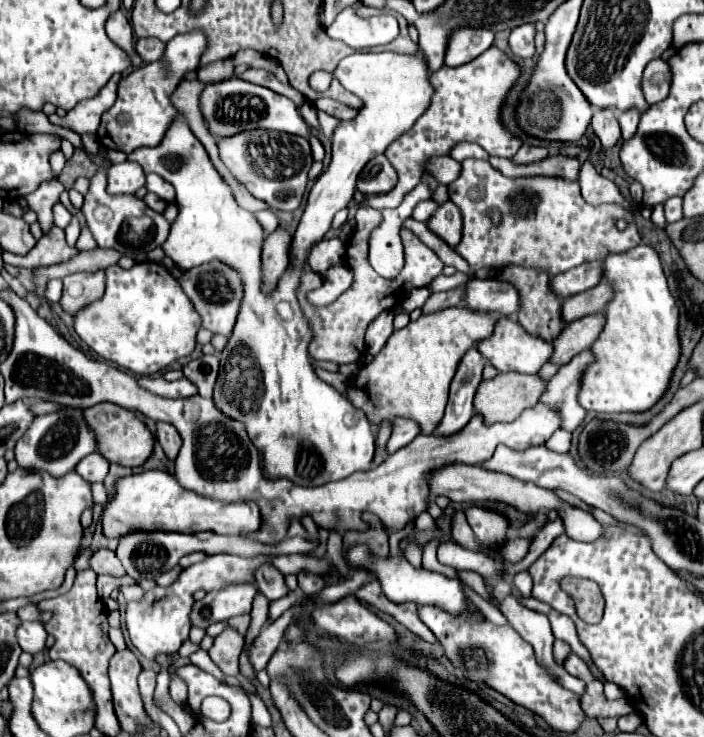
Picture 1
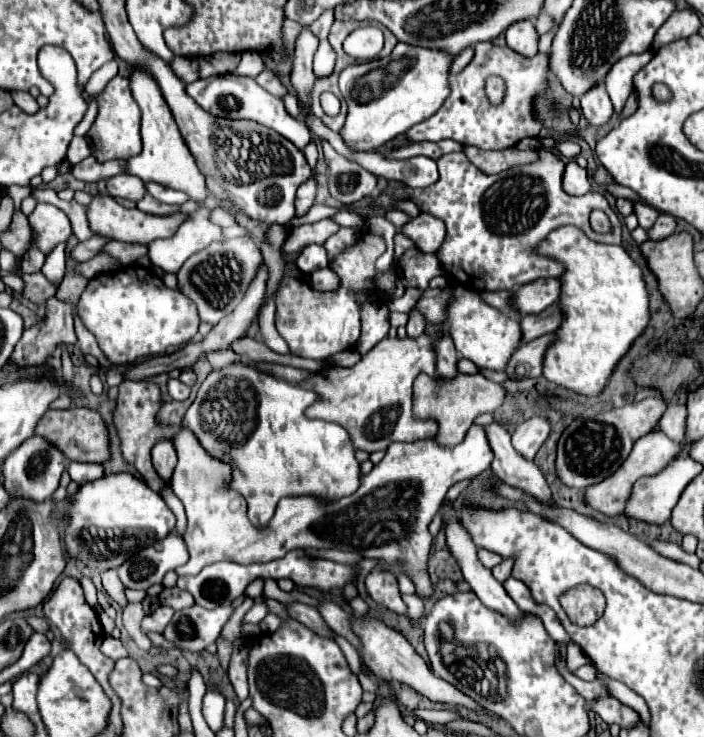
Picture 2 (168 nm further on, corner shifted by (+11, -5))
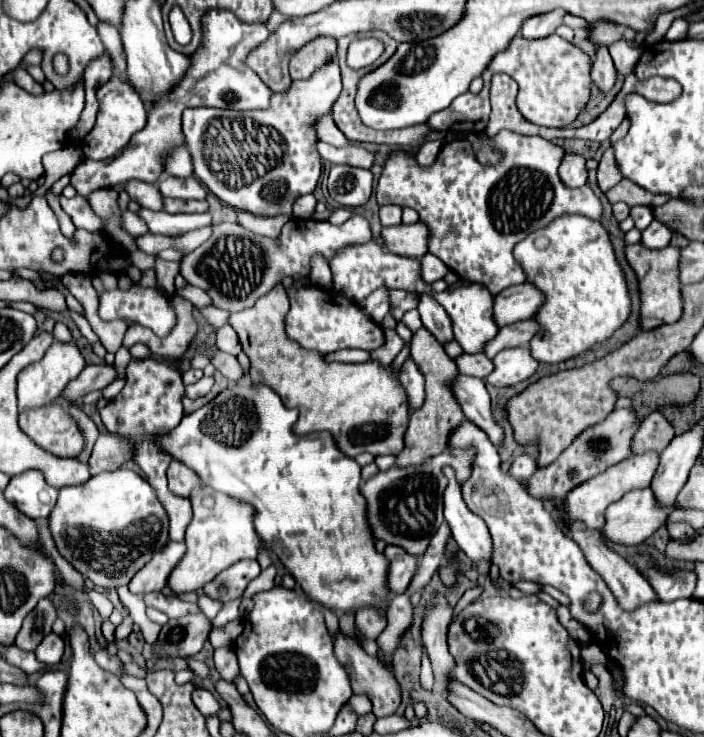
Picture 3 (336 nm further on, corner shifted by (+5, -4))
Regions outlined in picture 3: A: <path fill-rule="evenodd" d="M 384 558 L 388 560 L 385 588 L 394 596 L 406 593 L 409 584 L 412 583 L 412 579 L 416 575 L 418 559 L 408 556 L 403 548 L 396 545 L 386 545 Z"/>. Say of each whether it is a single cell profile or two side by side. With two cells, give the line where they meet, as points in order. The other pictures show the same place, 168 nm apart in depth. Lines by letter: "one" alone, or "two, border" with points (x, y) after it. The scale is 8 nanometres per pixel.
A: one

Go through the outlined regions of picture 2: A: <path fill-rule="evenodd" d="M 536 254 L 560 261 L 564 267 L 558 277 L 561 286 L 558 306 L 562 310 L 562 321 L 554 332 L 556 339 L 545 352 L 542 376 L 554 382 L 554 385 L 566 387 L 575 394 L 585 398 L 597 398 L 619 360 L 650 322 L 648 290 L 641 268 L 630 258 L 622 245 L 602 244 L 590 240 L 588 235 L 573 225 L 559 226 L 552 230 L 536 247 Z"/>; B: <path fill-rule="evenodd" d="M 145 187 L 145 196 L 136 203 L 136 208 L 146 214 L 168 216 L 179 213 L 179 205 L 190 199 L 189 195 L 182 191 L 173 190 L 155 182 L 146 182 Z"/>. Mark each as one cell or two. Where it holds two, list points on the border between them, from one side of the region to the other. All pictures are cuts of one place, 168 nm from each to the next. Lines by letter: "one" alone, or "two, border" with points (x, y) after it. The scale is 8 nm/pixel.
A: one
B: two, border (146, 193), (150, 193), (161, 202), (178, 205)

